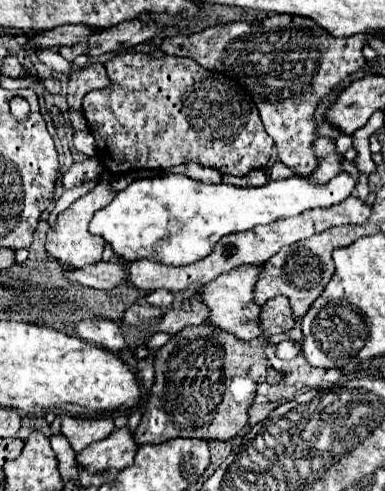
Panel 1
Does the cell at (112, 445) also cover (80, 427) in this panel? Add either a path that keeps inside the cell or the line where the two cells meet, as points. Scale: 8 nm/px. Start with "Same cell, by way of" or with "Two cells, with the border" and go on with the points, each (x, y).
Two cells, with the border (77, 454), (88, 447), (88, 445), (104, 440), (115, 428)

